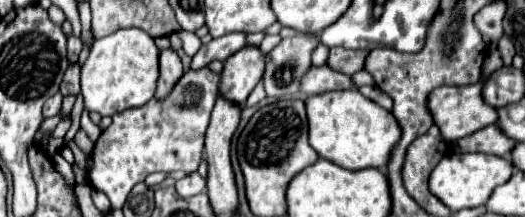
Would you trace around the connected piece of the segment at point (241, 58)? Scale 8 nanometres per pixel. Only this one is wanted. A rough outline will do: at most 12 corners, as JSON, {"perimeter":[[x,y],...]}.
{"perimeter":[[246,45],[226,59],[220,93],[244,105],[266,55]]}

